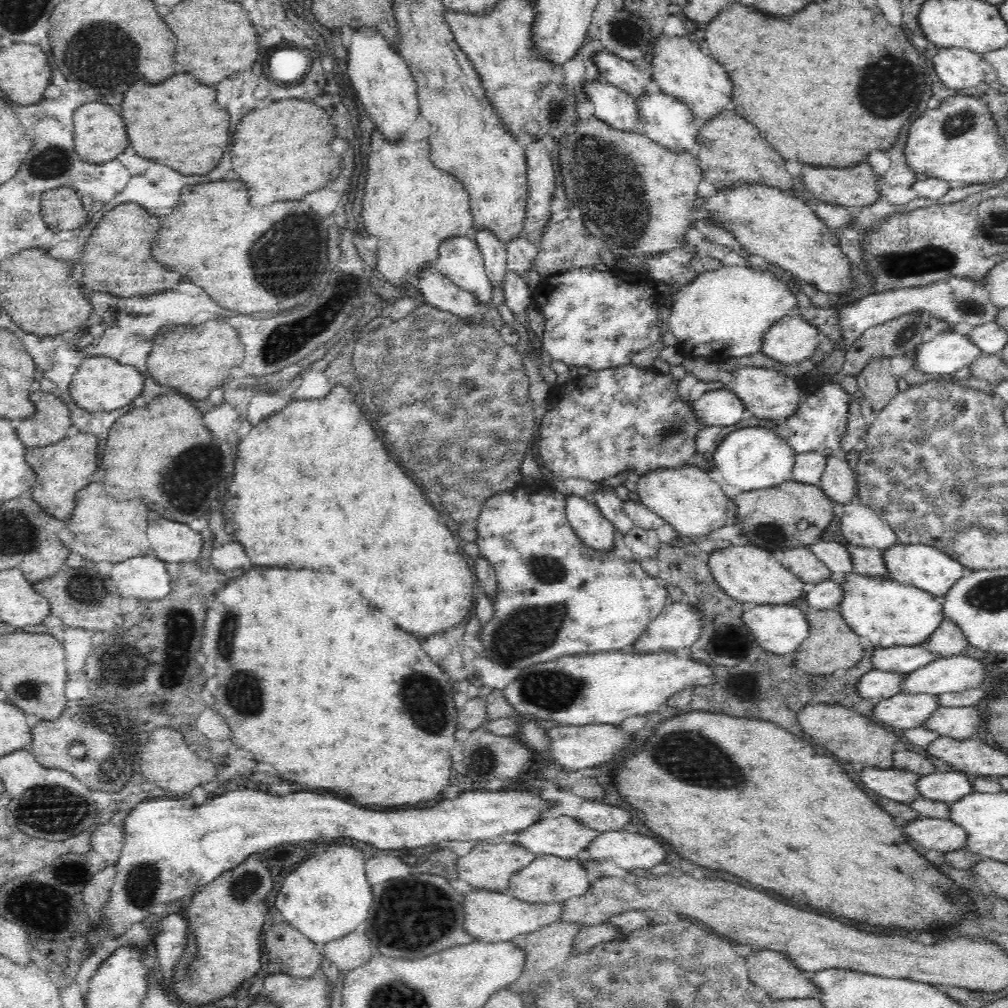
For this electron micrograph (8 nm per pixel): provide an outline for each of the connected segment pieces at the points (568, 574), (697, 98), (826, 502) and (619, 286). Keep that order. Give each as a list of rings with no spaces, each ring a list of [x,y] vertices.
[[[528,485],[518,486],[518,490],[502,491],[500,494],[490,496],[484,503],[480,516],[472,525],[478,531],[478,537],[475,542],[479,546],[479,554],[494,567],[498,579],[498,588],[494,601],[494,618],[488,622],[482,632],[479,633],[479,640],[484,646],[483,655],[492,662],[510,668],[526,668],[536,664],[548,663],[557,660],[561,656],[572,656],[572,654],[586,654],[590,652],[608,652],[629,650],[644,634],[646,627],[654,620],[662,609],[669,603],[668,593],[663,584],[648,574],[641,564],[634,560],[620,558],[615,552],[598,553],[594,549],[582,544],[576,536],[572,525],[569,524],[566,514],[566,498],[562,493],[556,496],[554,490],[542,490],[542,492],[528,492]]]
[[[663,35],[662,38],[656,38],[653,46],[651,56],[649,58],[655,88],[662,91],[665,95],[672,96],[678,99],[682,104],[690,108],[694,118],[700,123],[711,122],[712,119],[722,114],[724,111],[732,111],[734,104],[732,104],[732,80],[726,74],[726,70],[712,60],[707,51],[699,43],[692,42],[687,36],[667,36]]]
[[[794,480],[757,491],[744,491],[733,500],[747,544],[764,547],[772,553],[800,545],[809,546],[819,540],[818,536],[835,518],[835,506],[838,504],[819,486]]]
[[[582,267],[548,275],[539,287],[538,294],[533,291],[533,298],[544,317],[542,343],[550,359],[578,368],[586,366],[591,371],[603,371],[630,363],[635,354],[652,346],[661,336],[657,292],[646,282],[630,282],[610,270],[600,272],[593,267]]]

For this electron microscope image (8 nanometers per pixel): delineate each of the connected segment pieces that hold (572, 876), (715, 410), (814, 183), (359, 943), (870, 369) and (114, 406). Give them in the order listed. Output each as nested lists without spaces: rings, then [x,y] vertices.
[[[539,854],[512,876],[508,893],[526,903],[565,903],[570,898],[583,896],[590,888],[588,874],[580,862],[554,854]]]
[[[726,387],[721,390],[706,391],[691,405],[700,422],[708,426],[732,426],[748,415],[742,400]]]
[[[860,162],[856,168],[810,168],[804,166],[802,168],[804,178],[801,179],[799,185],[801,189],[806,190],[810,197],[823,201],[825,203],[838,204],[843,207],[861,208],[874,204],[881,198],[880,190],[876,186],[876,180],[880,174],[868,162]]]
[[[352,932],[326,943],[322,953],[336,963],[339,971],[347,972],[366,964],[373,957],[372,942],[364,934]]]
[[[890,358],[872,359],[857,375],[860,392],[875,414],[880,413],[898,393],[898,380],[890,369]]]
[[[108,356],[88,357],[83,360],[73,376],[70,395],[80,408],[87,409],[89,412],[110,413],[128,406],[130,402],[142,394],[146,376],[148,374],[140,374],[135,365],[125,365]]]

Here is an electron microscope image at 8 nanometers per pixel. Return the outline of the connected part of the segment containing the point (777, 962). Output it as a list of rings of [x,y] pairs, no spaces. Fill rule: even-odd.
[[[758,950],[745,960],[744,971],[748,979],[762,987],[774,1001],[819,998],[809,976],[788,963],[780,952]]]

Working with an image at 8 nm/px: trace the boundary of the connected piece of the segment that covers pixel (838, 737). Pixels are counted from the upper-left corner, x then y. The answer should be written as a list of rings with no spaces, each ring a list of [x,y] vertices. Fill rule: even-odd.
[[[810,704],[804,710],[798,712],[798,722],[804,728],[806,734],[812,738],[818,738],[822,746],[826,746],[830,752],[834,752],[842,760],[860,762],[864,766],[878,766],[882,769],[890,769],[893,766],[895,755],[894,744],[902,737],[884,729],[884,724],[879,721],[864,718],[864,715],[844,705],[836,704]]]

